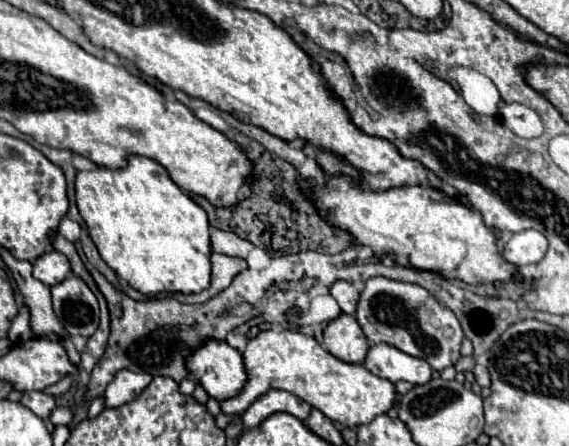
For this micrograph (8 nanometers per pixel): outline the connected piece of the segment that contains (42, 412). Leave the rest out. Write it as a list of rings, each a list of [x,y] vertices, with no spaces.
[[[24,392],[20,404],[26,406],[28,410],[32,410],[32,412],[34,412],[36,416],[40,416],[42,420],[48,420],[52,408],[56,406],[56,404],[54,404],[54,396],[48,396],[48,394],[44,394],[44,392]]]

